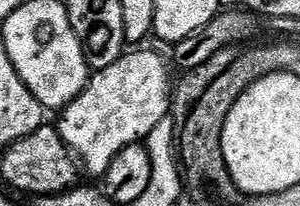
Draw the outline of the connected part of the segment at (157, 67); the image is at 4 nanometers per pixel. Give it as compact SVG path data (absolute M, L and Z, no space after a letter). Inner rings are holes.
M144 48L135 49L135 54L127 52L116 64L91 73L80 97L64 107L62 119L56 122L58 135L90 174L104 176L124 148L149 139L152 128L171 113L170 70L156 51L140 49Z

